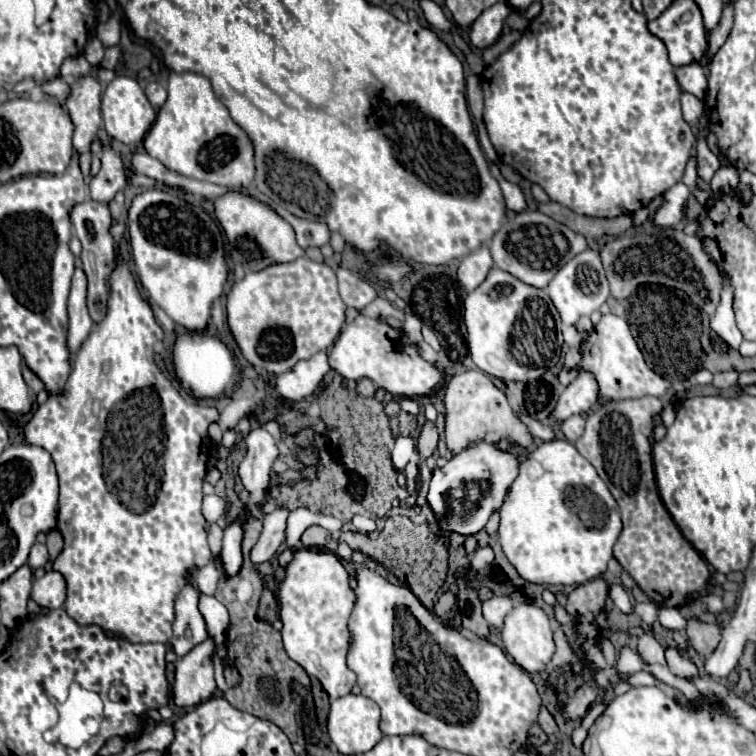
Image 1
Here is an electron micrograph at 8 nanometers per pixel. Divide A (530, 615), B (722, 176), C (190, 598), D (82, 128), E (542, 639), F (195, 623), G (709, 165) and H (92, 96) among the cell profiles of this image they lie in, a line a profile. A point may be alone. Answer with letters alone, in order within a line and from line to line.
A E
B
C F
D H
G

